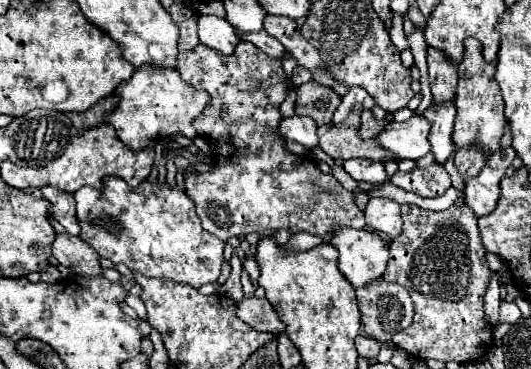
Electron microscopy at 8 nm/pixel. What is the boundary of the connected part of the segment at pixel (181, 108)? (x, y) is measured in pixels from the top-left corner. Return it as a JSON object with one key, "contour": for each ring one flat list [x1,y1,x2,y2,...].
{"contour":[[139,66,135,74,115,90,115,94,119,96,119,106,105,120,117,130,119,140,131,150,141,150,153,140,177,132,185,134,189,140,197,138,191,122,209,102,209,94,189,86,185,80,181,80,177,70,153,70,153,66]]}

